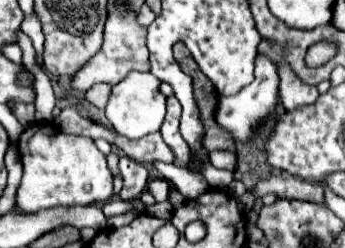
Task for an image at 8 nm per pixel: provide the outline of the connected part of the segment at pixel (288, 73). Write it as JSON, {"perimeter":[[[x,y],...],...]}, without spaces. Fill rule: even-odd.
{"perimeter":[[[284,58],[278,62],[278,74],[280,74],[278,96],[280,96],[280,102],[284,104],[286,110],[294,110],[298,106],[306,106],[306,104],[316,102],[318,88],[298,80],[298,76],[294,76],[294,70],[286,64]]]}

